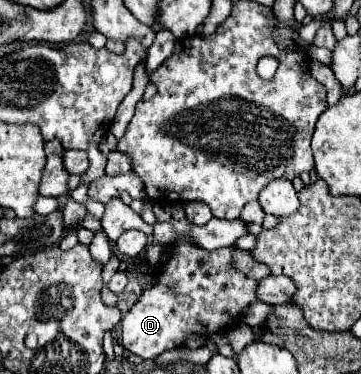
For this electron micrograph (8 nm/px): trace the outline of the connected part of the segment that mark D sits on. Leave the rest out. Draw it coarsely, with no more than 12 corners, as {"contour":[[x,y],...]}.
{"contour":[[170,248],[122,316],[122,346],[156,358],[212,336],[258,298],[232,250]]}

